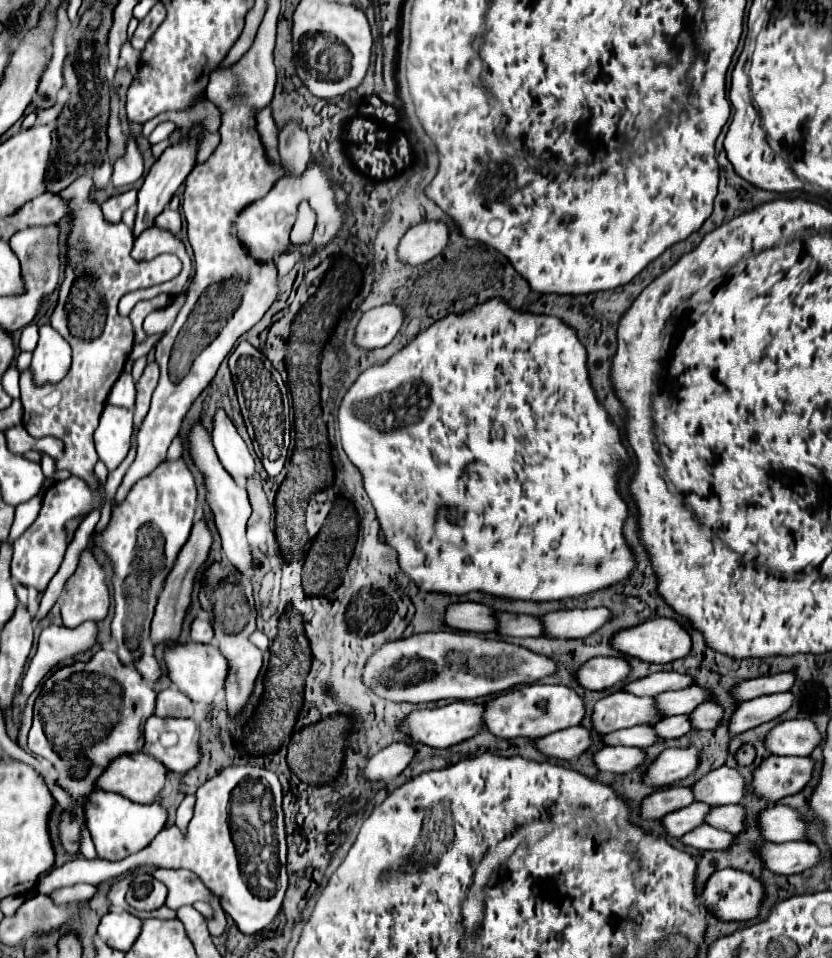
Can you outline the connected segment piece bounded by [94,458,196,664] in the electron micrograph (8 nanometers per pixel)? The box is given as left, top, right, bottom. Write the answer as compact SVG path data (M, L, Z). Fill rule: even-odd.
M182 458L176 462L162 462L152 474L138 480L130 488L122 504L116 504L112 508L112 518L106 530L94 540L96 548L100 548L110 558L112 572L114 572L112 576L112 586L114 586L112 636L118 642L118 658L124 664L132 664L134 658L142 656L142 642L150 636L150 620L154 616L158 594L162 592L164 580L170 574L180 548L186 544L190 536L194 510L196 510L196 484L194 484L192 472L188 470L188 464Z

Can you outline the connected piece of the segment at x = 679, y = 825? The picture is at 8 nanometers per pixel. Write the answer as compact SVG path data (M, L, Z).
M694 802L686 808L680 808L680 812L670 812L670 816L662 816L660 824L664 828L664 836L676 836L680 838L682 834L690 832L694 826L704 824L704 818L708 814L712 806L702 804L702 802Z

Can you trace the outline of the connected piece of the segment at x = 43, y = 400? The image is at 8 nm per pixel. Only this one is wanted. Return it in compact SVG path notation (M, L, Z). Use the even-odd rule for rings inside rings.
M80 176L68 188L60 192L60 198L68 206L70 232L66 240L66 272L58 286L58 302L50 314L50 326L68 340L72 346L72 368L57 384L37 386L30 382L24 372L22 406L24 406L24 428L30 436L44 438L54 436L64 442L64 452L54 460L56 470L68 470L90 484L90 490L98 498L98 478L94 476L94 464L98 454L94 450L92 434L98 426L98 418L110 394L110 388L124 370L134 344L132 322L118 314L118 300L132 290L162 284L178 276L182 264L172 254L162 254L150 262L136 262L130 258L134 234L124 222L110 224L100 204L92 198L92 178Z

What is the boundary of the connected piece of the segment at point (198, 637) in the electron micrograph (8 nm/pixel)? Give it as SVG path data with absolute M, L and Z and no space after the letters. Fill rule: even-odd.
M196 616L190 624L190 638L194 642L210 642L212 640L212 624L210 624L210 618L206 616Z

